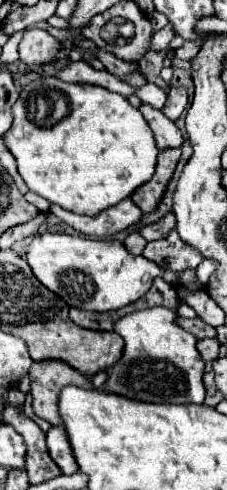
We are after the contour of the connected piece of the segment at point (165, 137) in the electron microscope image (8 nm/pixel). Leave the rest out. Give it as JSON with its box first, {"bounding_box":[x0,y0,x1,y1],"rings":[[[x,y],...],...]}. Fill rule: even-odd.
{"bounding_box":[141,104,183,150],"rings":[[[143,104],[141,108],[141,114],[145,116],[145,120],[149,122],[153,134],[155,134],[155,140],[157,140],[157,148],[159,150],[165,150],[165,148],[181,148],[183,146],[183,134],[181,130],[175,126],[175,122],[171,122],[165,114],[161,114],[159,110]]]}

